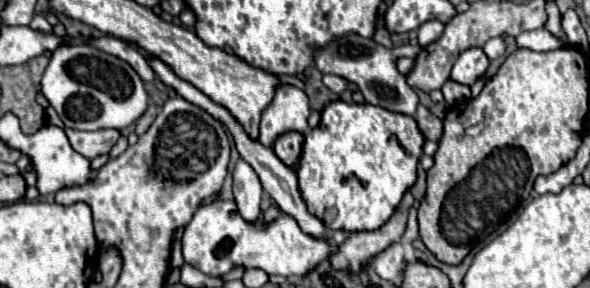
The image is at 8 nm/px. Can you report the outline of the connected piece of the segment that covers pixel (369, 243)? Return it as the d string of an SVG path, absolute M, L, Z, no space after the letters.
M406 191L402 197L400 205L396 207L394 215L378 229L374 231L352 231L348 233L348 239L338 245L336 255L330 257L330 263L334 269L354 269L360 271L362 263L368 263L378 251L386 249L390 243L400 241L404 229L406 229L406 219L408 219L408 209L412 207L414 199L412 193Z

